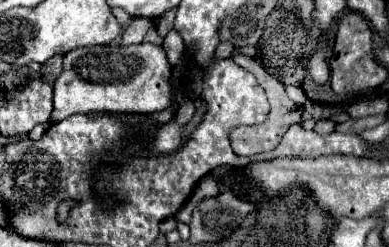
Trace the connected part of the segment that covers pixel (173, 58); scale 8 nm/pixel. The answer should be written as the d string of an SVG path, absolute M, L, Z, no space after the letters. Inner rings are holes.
M170 30L162 42L162 48L166 50L166 56L168 56L168 62L172 66L176 66L184 54L184 42L180 38L180 34L176 30Z

